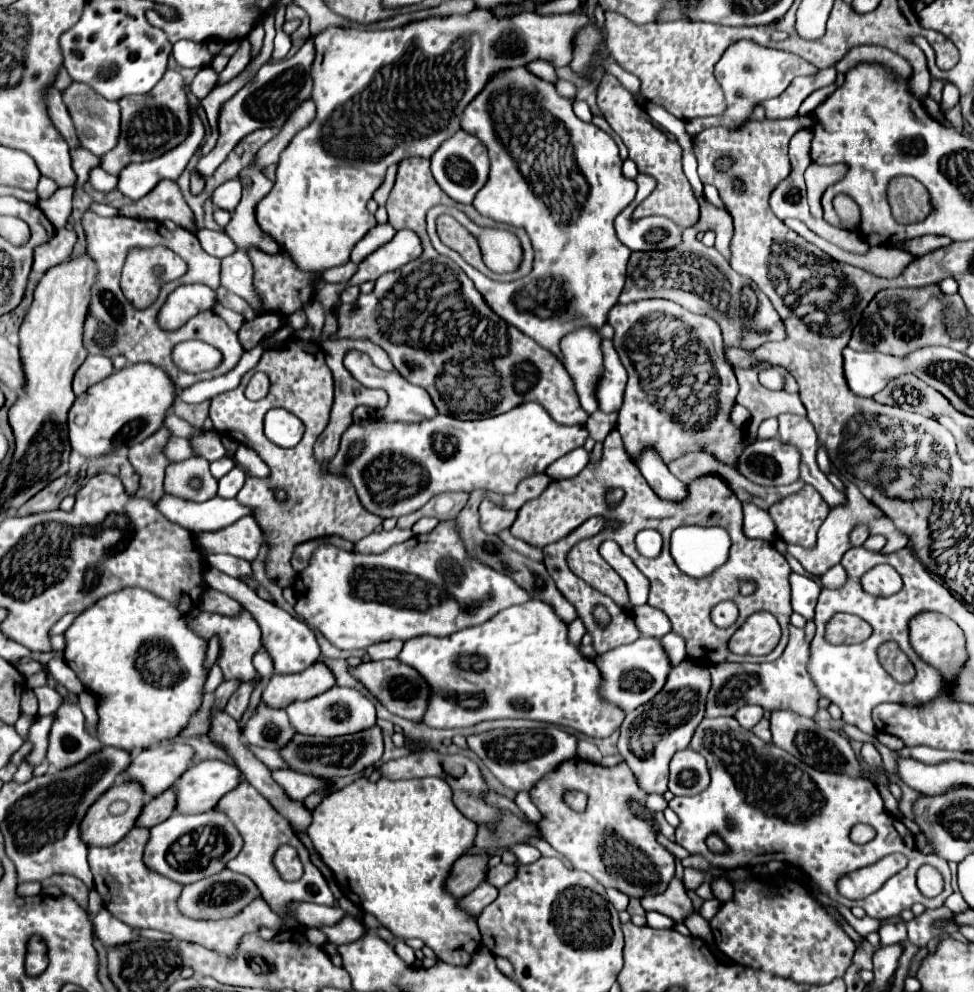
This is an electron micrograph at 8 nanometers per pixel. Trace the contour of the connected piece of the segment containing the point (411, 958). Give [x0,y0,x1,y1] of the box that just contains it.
[394,941,416,965]

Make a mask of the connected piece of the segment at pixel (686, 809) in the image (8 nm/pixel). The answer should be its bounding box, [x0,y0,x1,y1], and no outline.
[668,717,952,919]

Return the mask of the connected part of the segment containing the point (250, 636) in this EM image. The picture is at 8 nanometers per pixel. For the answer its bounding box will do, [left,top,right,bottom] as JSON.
[188,609,262,681]

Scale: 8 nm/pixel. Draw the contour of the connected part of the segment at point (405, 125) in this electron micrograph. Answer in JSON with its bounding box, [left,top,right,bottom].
[256,9,590,271]

